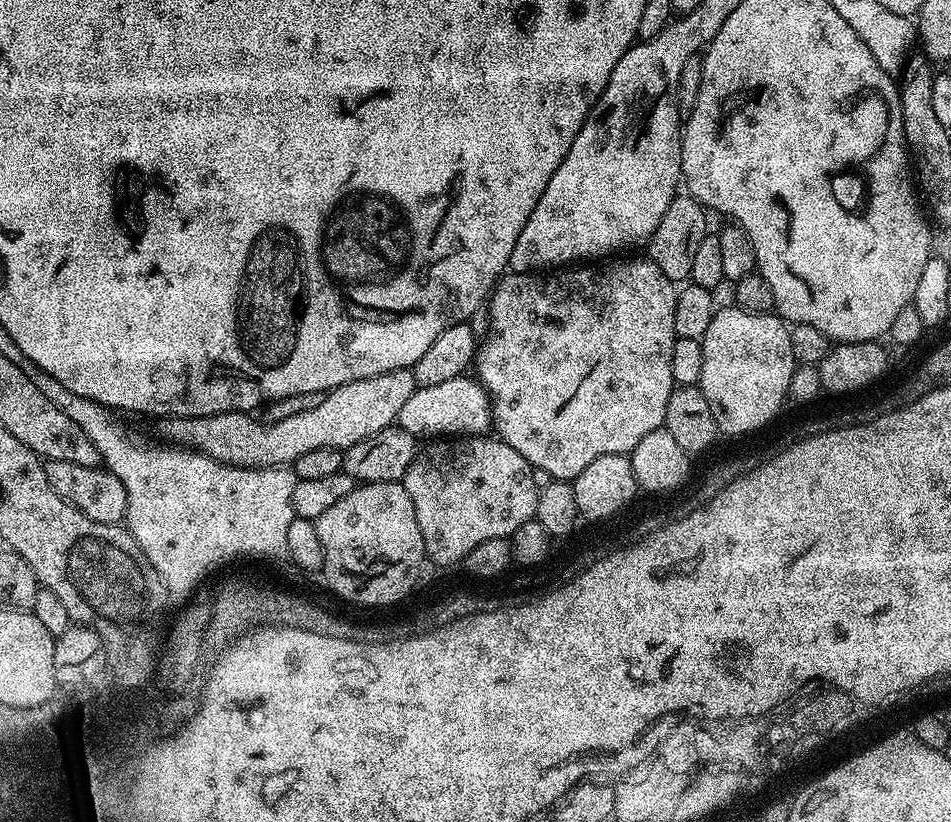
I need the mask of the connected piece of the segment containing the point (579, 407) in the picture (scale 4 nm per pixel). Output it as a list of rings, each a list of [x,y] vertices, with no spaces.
[[[612,258],[607,262],[597,263],[595,266],[572,266],[567,270],[556,270],[551,274],[508,274],[497,283],[491,297],[490,308],[492,304],[492,329],[488,332],[488,337],[483,337],[482,343],[478,348],[478,359],[475,361],[475,371],[478,373],[478,379],[485,388],[493,406],[494,415],[494,432],[501,440],[505,440],[510,446],[514,446],[514,450],[518,450],[518,454],[522,454],[522,458],[526,458],[526,462],[533,468],[541,468],[546,470],[546,474],[550,474],[553,480],[562,480],[571,482],[576,479],[578,474],[582,474],[582,470],[586,470],[586,466],[590,466],[590,462],[594,462],[594,458],[602,458],[606,454],[618,454],[623,456],[630,454],[634,450],[634,446],[638,446],[638,442],[642,442],[642,438],[646,438],[646,434],[650,434],[654,430],[664,427],[664,419],[666,418],[666,406],[670,403],[670,394],[674,387],[672,371],[670,370],[670,354],[674,354],[674,342],[676,341],[676,331],[674,330],[674,306],[676,305],[677,285],[670,278],[666,278],[666,274],[662,274],[662,270],[658,270],[656,263],[651,258],[643,258],[644,260],[620,260],[624,258]]]

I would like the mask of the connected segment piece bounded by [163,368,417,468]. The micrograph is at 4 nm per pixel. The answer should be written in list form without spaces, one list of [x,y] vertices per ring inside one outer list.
[[[399,368],[358,382],[346,382],[346,386],[326,392],[326,398],[317,407],[274,424],[265,424],[246,412],[223,412],[213,416],[173,416],[163,421],[164,432],[173,445],[205,452],[224,464],[240,468],[292,466],[309,450],[347,450],[354,442],[362,442],[362,438],[370,438],[370,434],[378,434],[378,430],[393,427],[400,419],[402,406],[416,389],[411,368]]]

